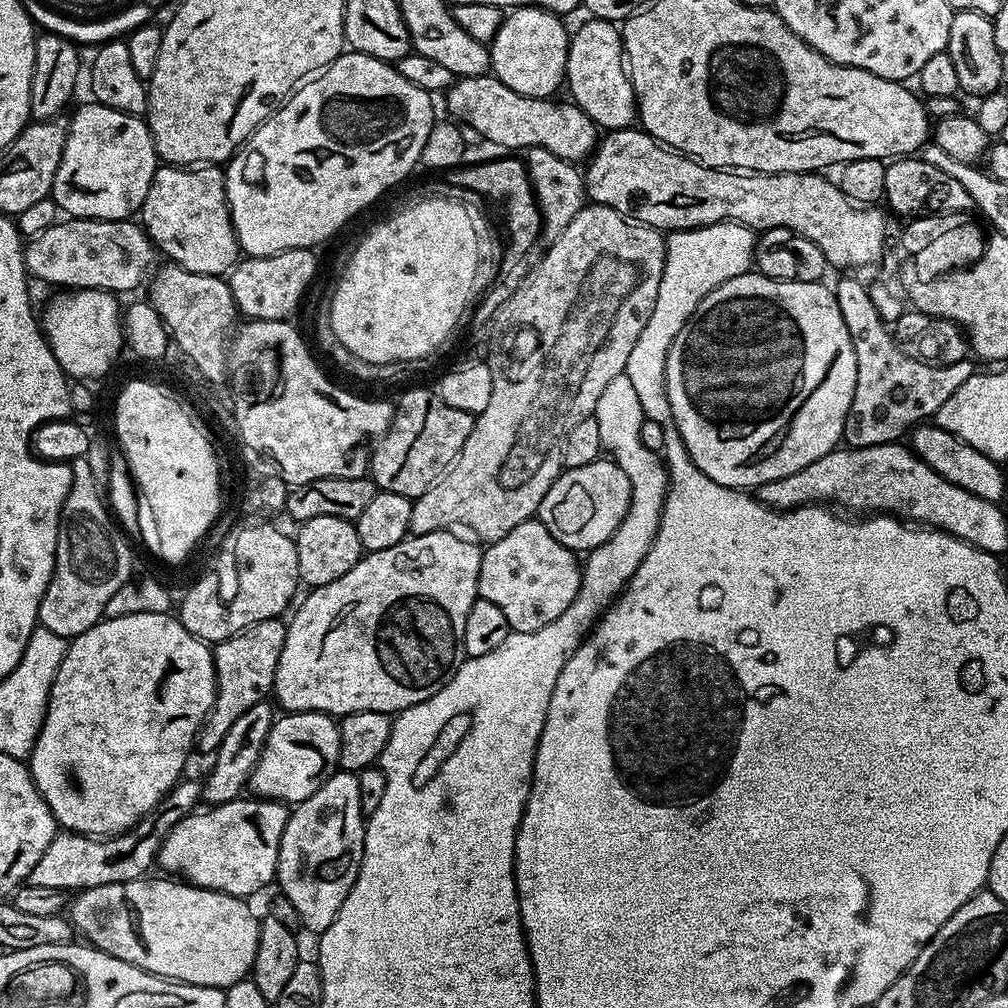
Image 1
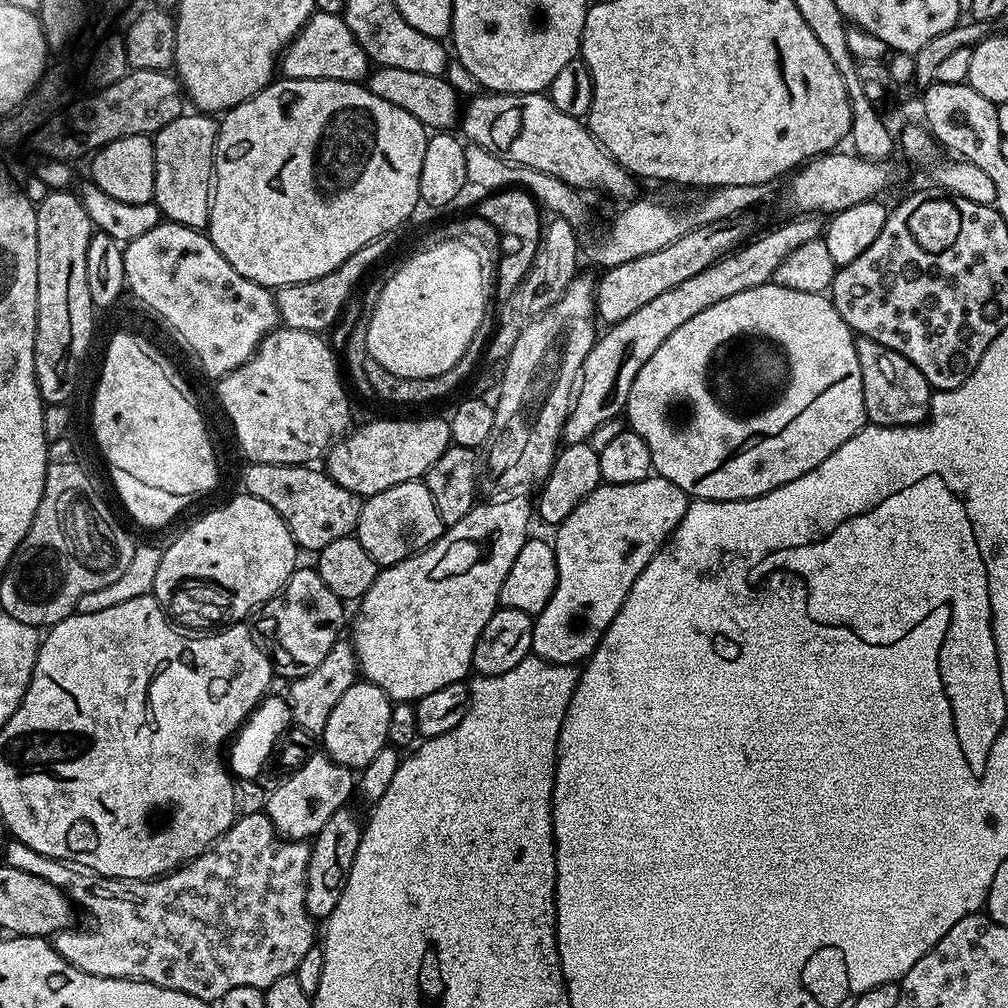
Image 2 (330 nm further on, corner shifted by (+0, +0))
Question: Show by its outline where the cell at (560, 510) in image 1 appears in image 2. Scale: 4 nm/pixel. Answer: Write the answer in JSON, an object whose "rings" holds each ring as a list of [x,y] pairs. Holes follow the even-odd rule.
{"rings":[[[655,474],[633,484],[601,483],[586,499],[578,502],[578,506],[574,506],[574,514],[555,529],[558,582],[550,602],[535,613],[532,621],[532,652],[552,664],[576,666],[587,661],[618,614],[622,602],[626,602],[630,586],[634,586],[638,574],[646,570],[646,562],[650,562],[650,558],[654,558],[654,554],[666,543],[678,522],[682,522],[682,514],[686,514],[689,503],[687,492]]]}

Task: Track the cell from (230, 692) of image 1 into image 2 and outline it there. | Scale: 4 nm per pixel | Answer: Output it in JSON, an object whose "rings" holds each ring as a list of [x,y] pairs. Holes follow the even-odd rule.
{"rings":[[[297,567],[292,577],[285,582],[282,591],[266,601],[255,617],[255,620],[257,619],[256,624],[254,623],[255,635],[264,651],[268,653],[275,675],[295,678],[302,674],[310,674],[310,670],[314,670],[314,666],[318,666],[318,662],[322,662],[322,658],[330,654],[336,641],[341,639],[343,632],[340,631],[344,628],[344,608],[346,608],[345,601],[340,600],[338,594],[334,594],[334,590],[326,586],[326,582],[322,582],[315,567]]]}

